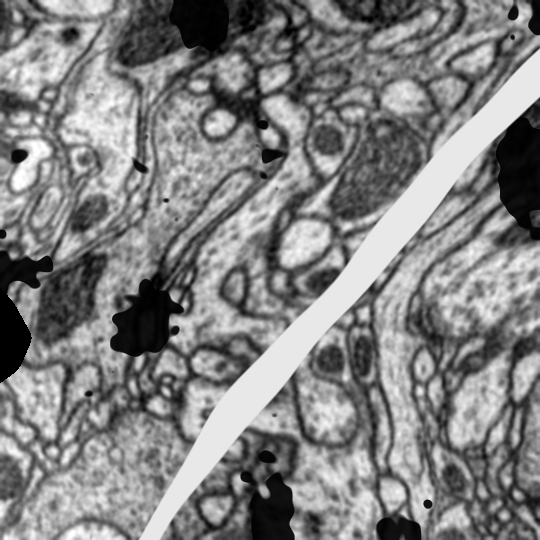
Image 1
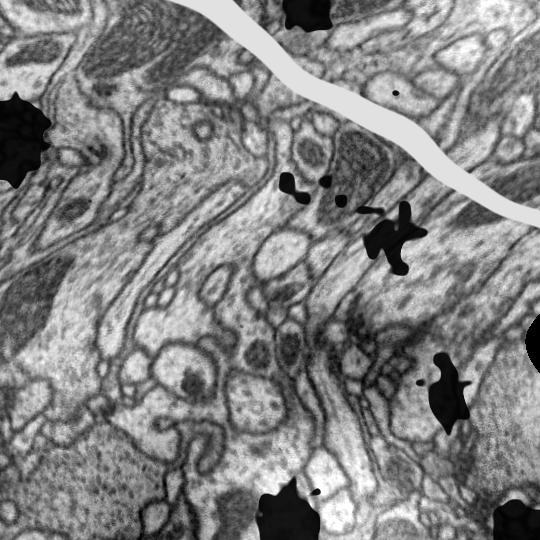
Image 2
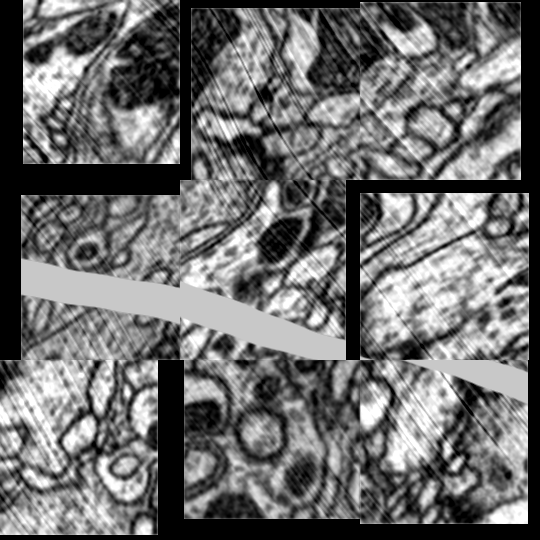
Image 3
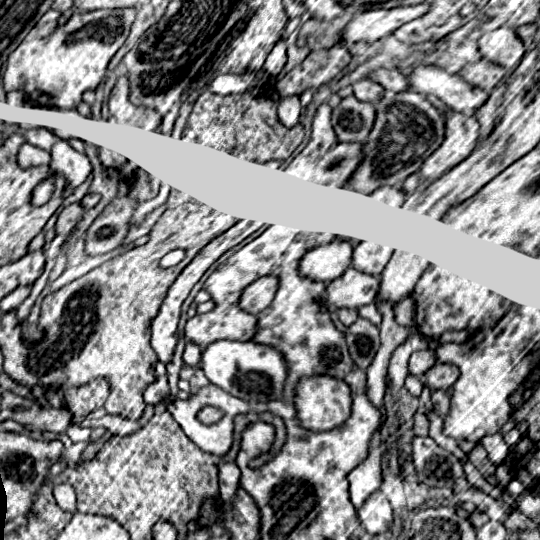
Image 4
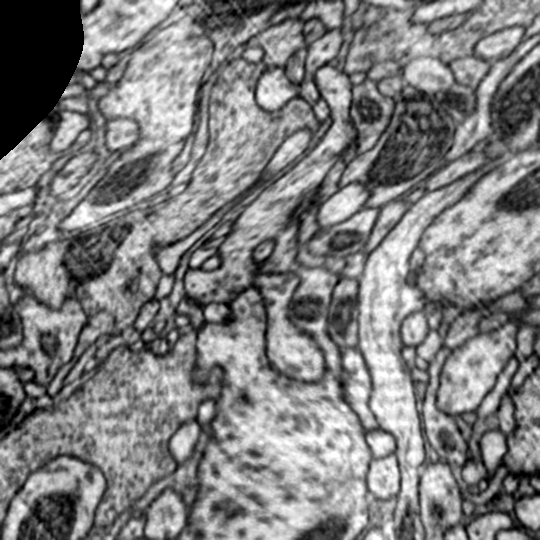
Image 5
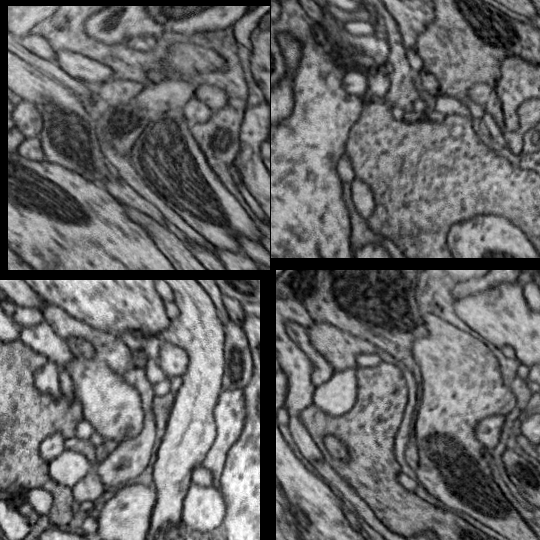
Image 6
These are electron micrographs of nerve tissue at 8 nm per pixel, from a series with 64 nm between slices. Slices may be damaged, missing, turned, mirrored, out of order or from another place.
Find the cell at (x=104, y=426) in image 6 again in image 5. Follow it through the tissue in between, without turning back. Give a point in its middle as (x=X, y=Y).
(x=465, y=379)

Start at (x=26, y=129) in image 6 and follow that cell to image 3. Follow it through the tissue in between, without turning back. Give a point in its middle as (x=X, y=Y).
(x=505, y=204)

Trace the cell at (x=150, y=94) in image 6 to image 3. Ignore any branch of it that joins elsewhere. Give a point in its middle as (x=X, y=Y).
(x=393, y=168)

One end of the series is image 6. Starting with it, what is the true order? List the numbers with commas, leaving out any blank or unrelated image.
6, 5, 1, 2, 4, 3

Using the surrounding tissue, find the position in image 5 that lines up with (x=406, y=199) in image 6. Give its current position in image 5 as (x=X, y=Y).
(x=142, y=435)

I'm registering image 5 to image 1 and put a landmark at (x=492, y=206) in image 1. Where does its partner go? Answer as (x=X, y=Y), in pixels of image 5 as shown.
(x=497, y=163)

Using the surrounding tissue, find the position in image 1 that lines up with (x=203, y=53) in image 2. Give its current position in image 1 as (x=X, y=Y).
(x=235, y=41)

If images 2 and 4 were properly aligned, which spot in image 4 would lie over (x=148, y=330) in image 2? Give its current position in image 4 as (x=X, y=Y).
(x=193, y=334)

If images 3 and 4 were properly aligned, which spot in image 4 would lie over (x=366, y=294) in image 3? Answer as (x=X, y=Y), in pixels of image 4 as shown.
(x=421, y=264)

